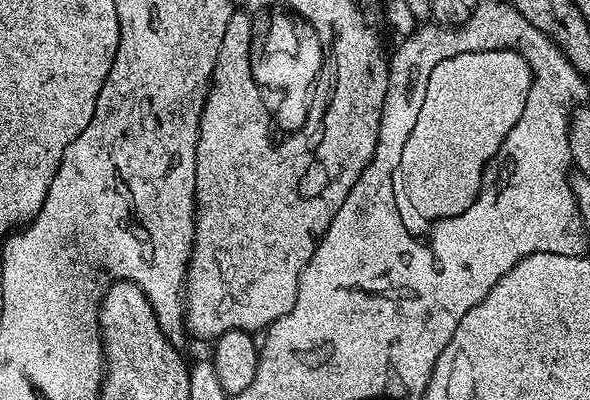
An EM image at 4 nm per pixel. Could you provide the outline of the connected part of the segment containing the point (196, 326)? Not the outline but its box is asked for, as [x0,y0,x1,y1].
[184,87,362,341]

